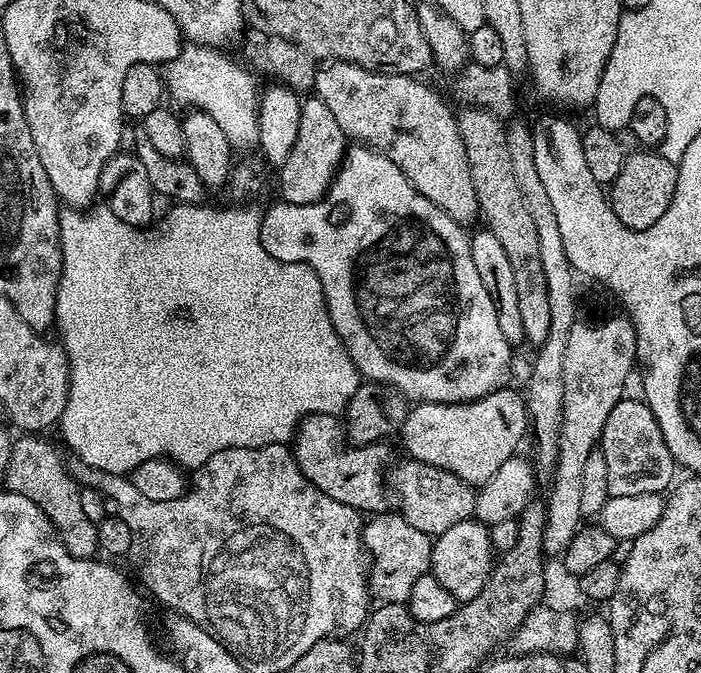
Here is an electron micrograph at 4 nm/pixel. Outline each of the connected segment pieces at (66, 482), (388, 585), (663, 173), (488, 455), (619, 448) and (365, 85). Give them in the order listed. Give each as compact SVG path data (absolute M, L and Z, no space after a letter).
M24 434L12 445L10 462L6 466L6 478L3 487L9 492L17 492L42 510L46 518L52 523L52 531L66 546L66 550L74 558L83 560L93 559L97 555L98 542L97 521L88 517L88 508L84 505L85 493L81 485L72 477L69 465L64 464L64 456L48 440L40 440L39 435Z
M392 510L373 515L363 525L364 550L370 561L368 569L368 591L377 596L380 604L404 604L414 590L414 582L429 571L432 563L433 537L410 526L406 518Z
M656 150L640 151L644 152L625 155L622 170L610 185L610 203L614 214L618 214L626 227L637 230L654 226L654 222L666 214L678 182L677 165L667 156Z
M501 386L480 400L467 400L465 404L413 403L398 429L407 455L438 466L473 486L494 478L502 470L502 462L517 455L516 446L526 434L525 397L508 387Z
M621 398L606 418L604 433L600 436L599 451L606 458L606 478L609 496L622 494L663 493L673 487L677 479L678 462L666 446L666 432L660 429L661 421L643 399Z
M333 60L325 63L316 69L316 84L314 87L315 95L320 97L322 102L326 102L326 106L330 106L330 112L334 114L334 118L338 118L338 126L342 126L342 130L354 141L363 142L367 147L374 148L378 152L390 158L390 162L394 162L394 166L398 166L398 170L402 170L402 174L414 186L414 190L418 190L418 194L425 196L430 202L434 202L434 206L438 206L447 214L451 220L456 221L461 226L468 226L472 219L481 215L480 202L478 194L474 190L474 182L470 174L470 162L466 158L466 146L462 142L462 134L456 125L456 118L453 109L448 109L448 104L435 92L432 88L427 88L424 84L419 84L417 77L412 74L397 74L391 70L373 70L364 68L360 64L352 64L348 60Z

